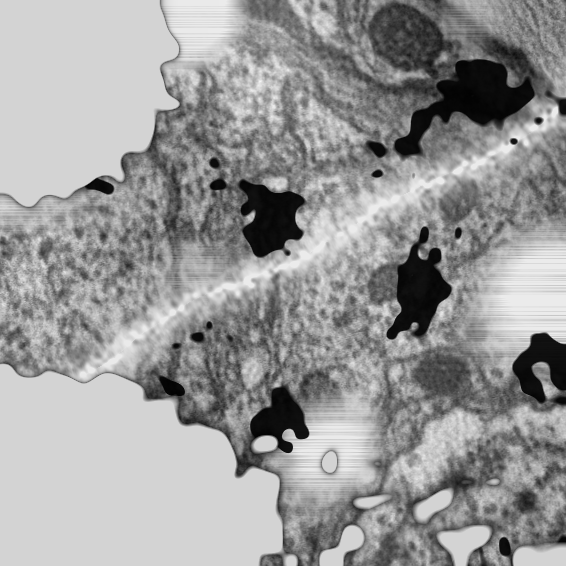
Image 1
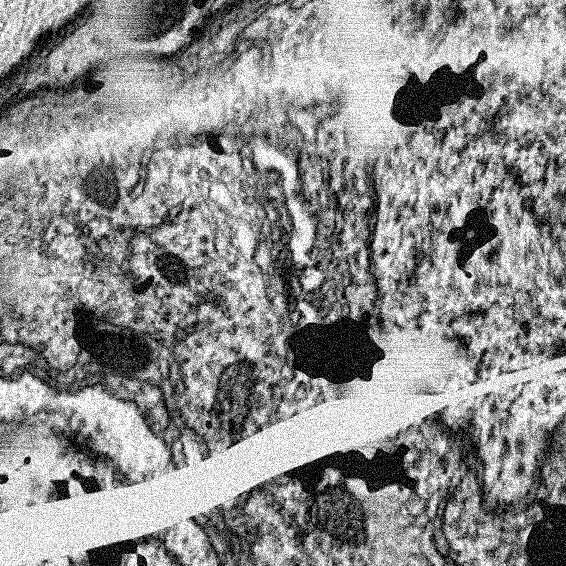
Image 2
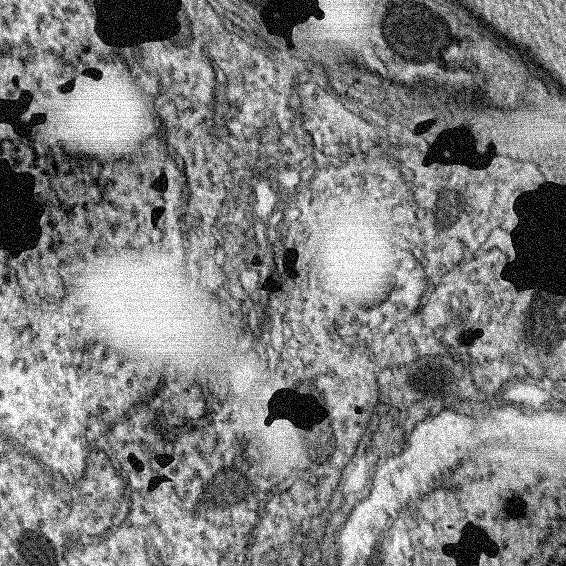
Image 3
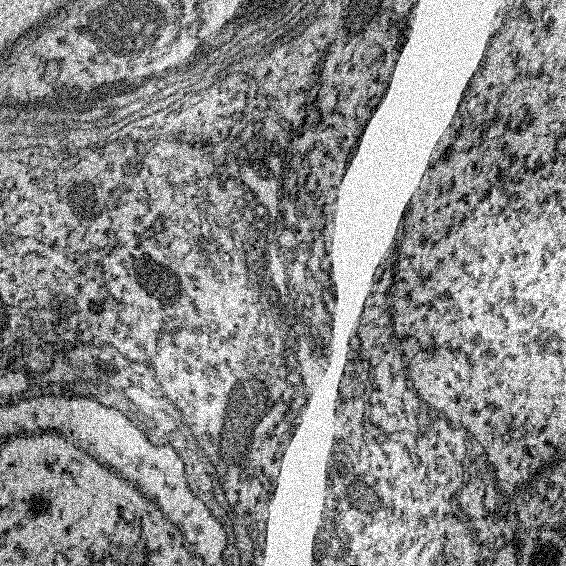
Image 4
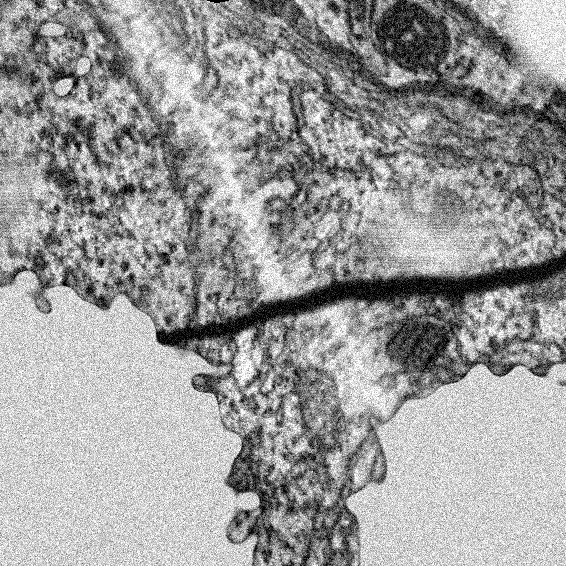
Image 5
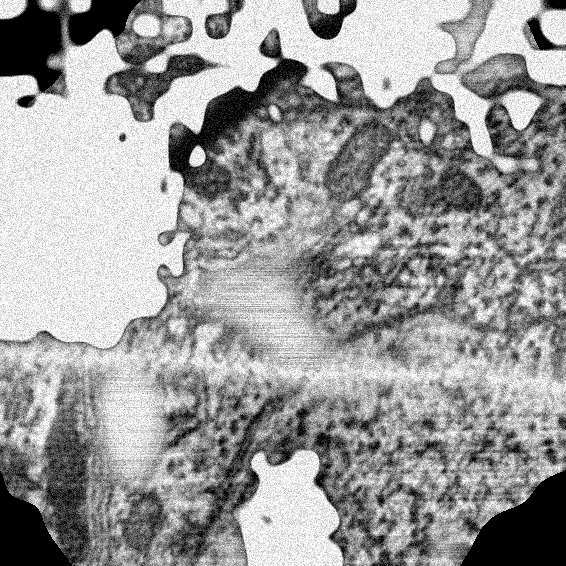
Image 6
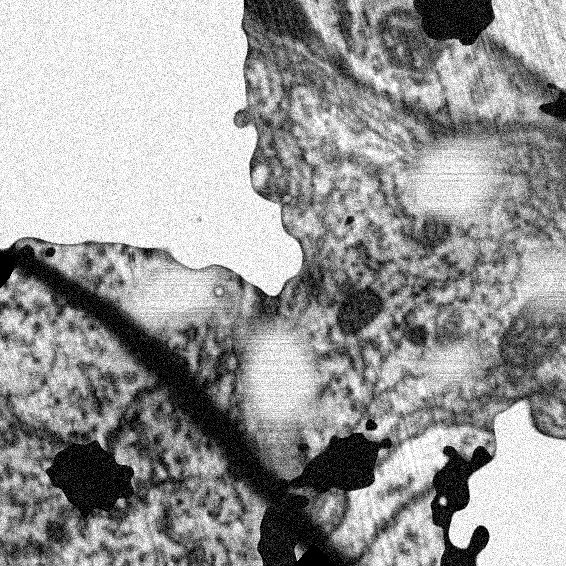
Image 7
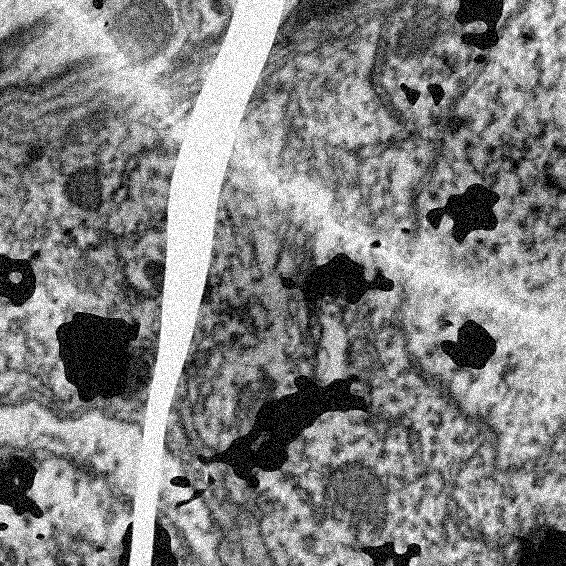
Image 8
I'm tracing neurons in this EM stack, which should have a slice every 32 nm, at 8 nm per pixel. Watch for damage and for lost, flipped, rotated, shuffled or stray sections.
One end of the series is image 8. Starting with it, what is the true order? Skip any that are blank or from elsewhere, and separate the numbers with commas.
8, 2, 5, 1, 3, 6, 4, 7

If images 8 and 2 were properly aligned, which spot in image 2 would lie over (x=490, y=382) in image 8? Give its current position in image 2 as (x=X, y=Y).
(x=466, y=379)

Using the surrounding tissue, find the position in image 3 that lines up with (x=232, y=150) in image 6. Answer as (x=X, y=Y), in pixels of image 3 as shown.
(x=376, y=329)

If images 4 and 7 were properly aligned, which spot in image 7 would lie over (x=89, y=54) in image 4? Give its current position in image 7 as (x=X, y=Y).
(x=442, y=71)

